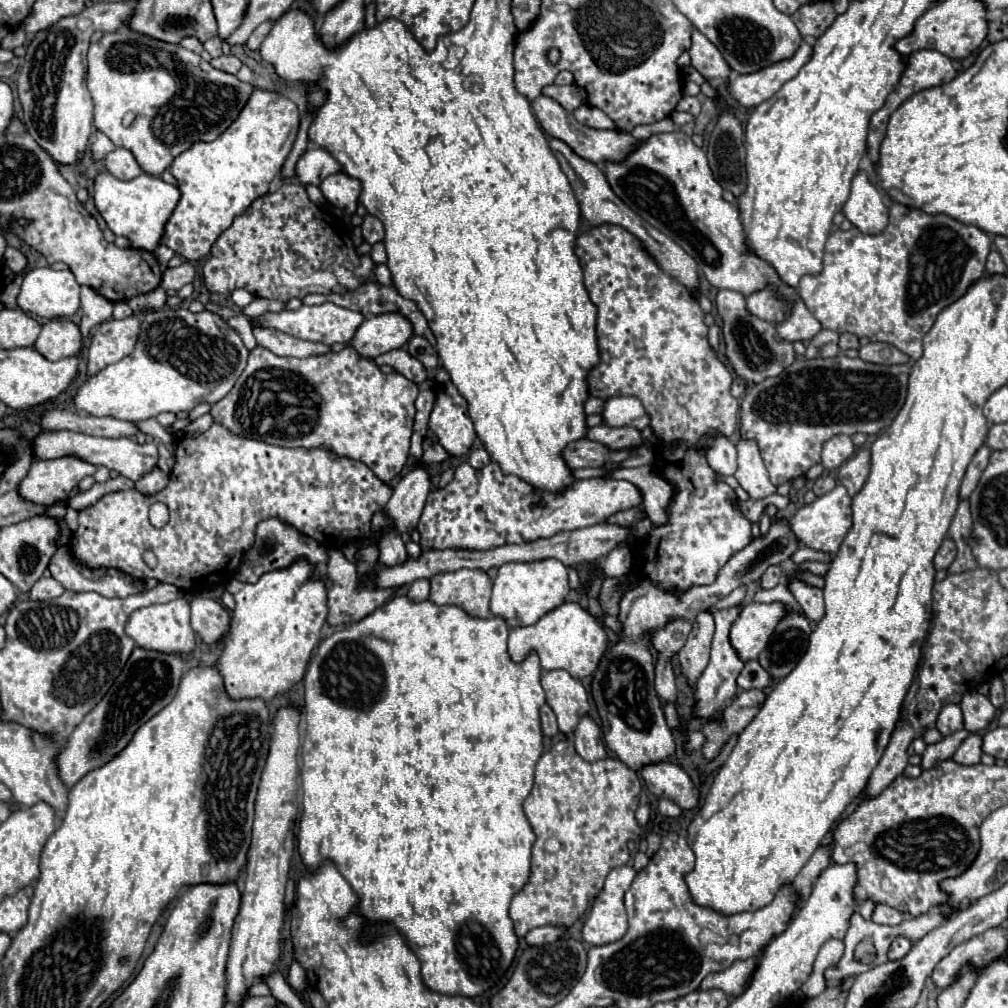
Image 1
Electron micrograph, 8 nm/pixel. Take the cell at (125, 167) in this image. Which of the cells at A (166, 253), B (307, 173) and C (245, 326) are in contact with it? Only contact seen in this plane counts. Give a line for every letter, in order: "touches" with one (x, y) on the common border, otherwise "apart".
A: apart
B: apart
C: apart

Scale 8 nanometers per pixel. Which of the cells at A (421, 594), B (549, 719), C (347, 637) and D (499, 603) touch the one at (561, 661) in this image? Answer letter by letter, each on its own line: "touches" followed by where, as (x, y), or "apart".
A: apart
B: apart
C: touches (525, 658)
D: touches (540, 617)

